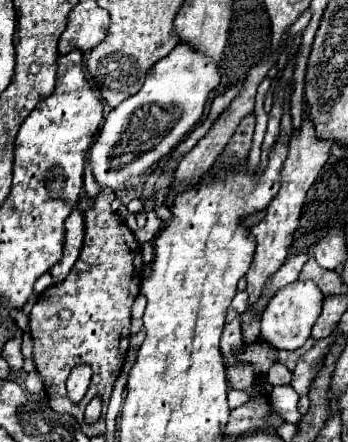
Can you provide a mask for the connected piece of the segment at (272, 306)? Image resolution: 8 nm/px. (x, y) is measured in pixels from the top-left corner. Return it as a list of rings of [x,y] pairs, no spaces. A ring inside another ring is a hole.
[[[296,280],[288,286],[280,288],[276,292],[274,300],[270,300],[266,310],[262,312],[262,320],[260,320],[262,332],[260,332],[260,336],[264,336],[264,340],[268,340],[276,350],[296,350],[296,348],[300,348],[308,340],[312,326],[314,326],[316,318],[320,316],[322,302],[324,302],[324,294],[312,282]]]

